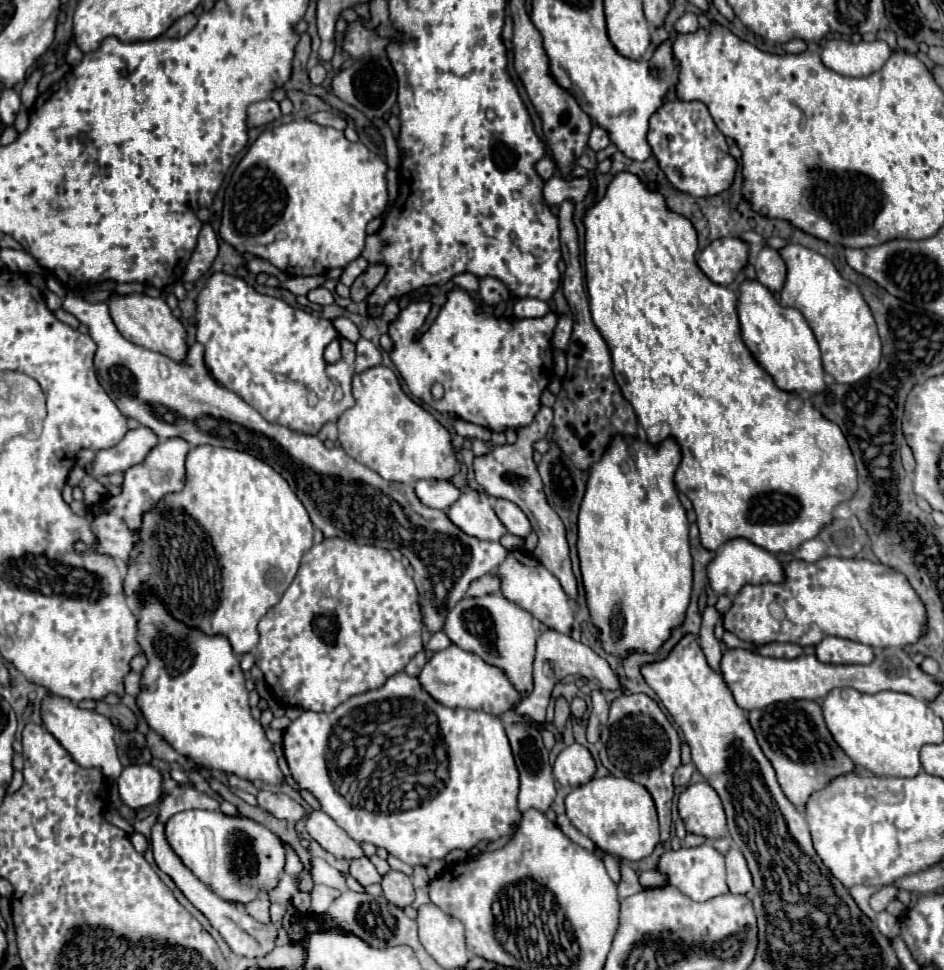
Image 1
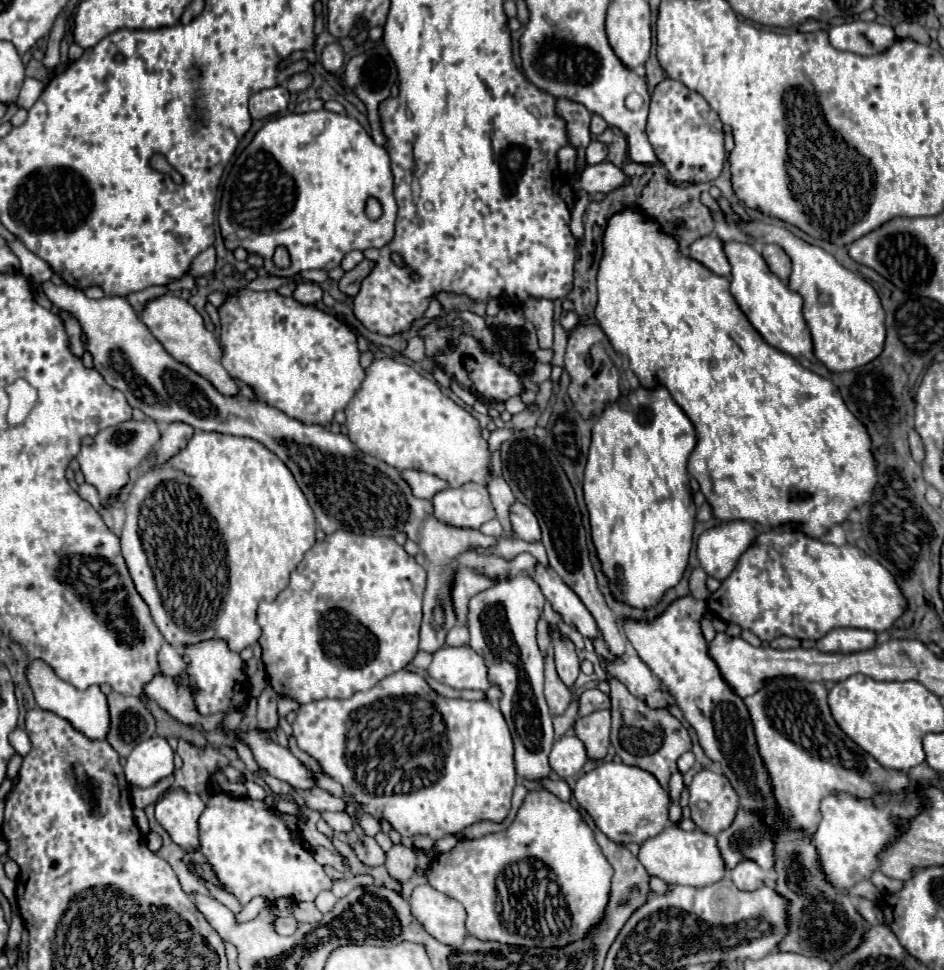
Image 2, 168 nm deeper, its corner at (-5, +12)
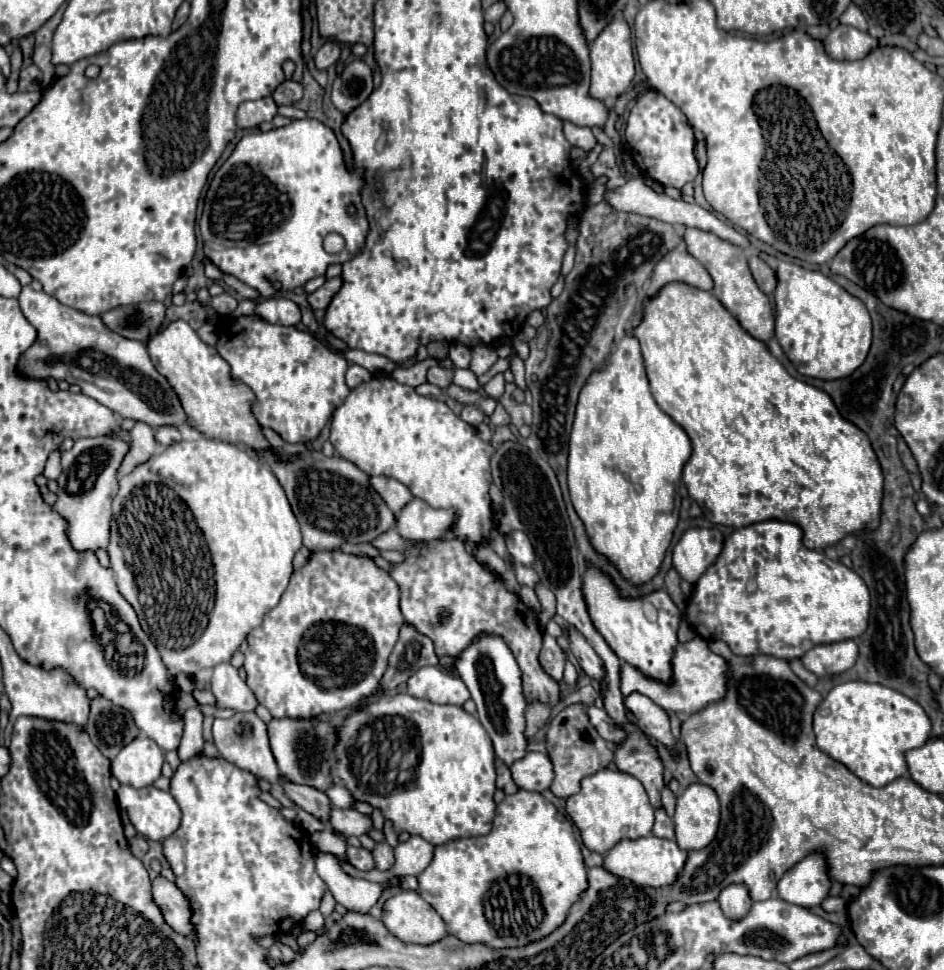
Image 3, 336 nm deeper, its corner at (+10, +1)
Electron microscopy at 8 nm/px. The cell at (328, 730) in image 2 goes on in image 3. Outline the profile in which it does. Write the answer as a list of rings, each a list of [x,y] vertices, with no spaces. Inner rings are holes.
[[[395,694],[395,696],[383,696],[379,700],[375,700],[373,704],[369,704],[367,708],[363,708],[361,712],[351,714],[349,718],[345,718],[339,724],[339,744],[335,746],[335,778],[339,782],[343,782],[351,794],[357,800],[365,800],[369,802],[373,808],[381,808],[381,812],[385,814],[385,818],[389,818],[393,822],[395,832],[409,832],[411,836],[421,836],[431,844],[445,844],[449,840],[455,838],[471,838],[471,836],[483,836],[491,832],[493,826],[493,816],[495,816],[495,802],[493,802],[493,792],[495,792],[495,766],[493,766],[493,744],[489,740],[489,734],[485,732],[485,728],[481,728],[481,722],[467,714],[461,706],[453,706],[453,704],[433,704],[429,700],[419,700],[413,698],[409,694]]]

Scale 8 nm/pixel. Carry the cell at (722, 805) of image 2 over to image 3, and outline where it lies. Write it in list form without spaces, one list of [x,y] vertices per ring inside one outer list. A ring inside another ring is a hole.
[[[691,784],[677,798],[675,842],[681,850],[693,852],[705,848],[719,828],[719,800],[707,784]]]

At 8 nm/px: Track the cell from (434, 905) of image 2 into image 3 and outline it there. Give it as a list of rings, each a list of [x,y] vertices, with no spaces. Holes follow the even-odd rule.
[[[399,890],[383,904],[385,928],[403,942],[433,944],[447,936],[445,922],[415,890]]]

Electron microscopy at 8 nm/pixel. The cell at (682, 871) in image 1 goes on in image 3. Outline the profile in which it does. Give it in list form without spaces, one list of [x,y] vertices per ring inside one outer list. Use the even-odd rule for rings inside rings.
[[[643,836],[641,840],[621,840],[603,856],[603,868],[619,878],[629,878],[639,886],[669,886],[677,880],[683,864],[687,860],[687,852],[679,850],[675,840],[663,840],[657,836]]]

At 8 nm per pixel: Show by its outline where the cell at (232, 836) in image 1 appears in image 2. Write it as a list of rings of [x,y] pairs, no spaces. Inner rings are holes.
[[[182,789],[166,793],[156,803],[156,819],[170,833],[172,841],[184,851],[200,849],[198,817],[204,811],[206,801],[200,795],[186,793]]]

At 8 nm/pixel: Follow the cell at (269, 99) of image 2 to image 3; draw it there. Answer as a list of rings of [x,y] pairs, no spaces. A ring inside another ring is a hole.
[[[271,96],[261,100],[243,102],[237,110],[237,126],[239,128],[255,128],[261,122],[271,122],[271,118],[277,114],[277,104]]]

